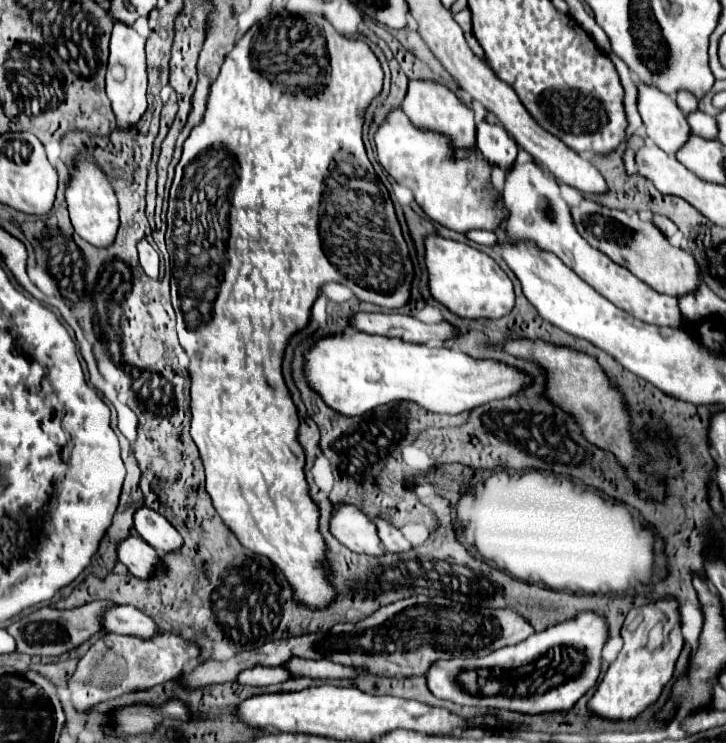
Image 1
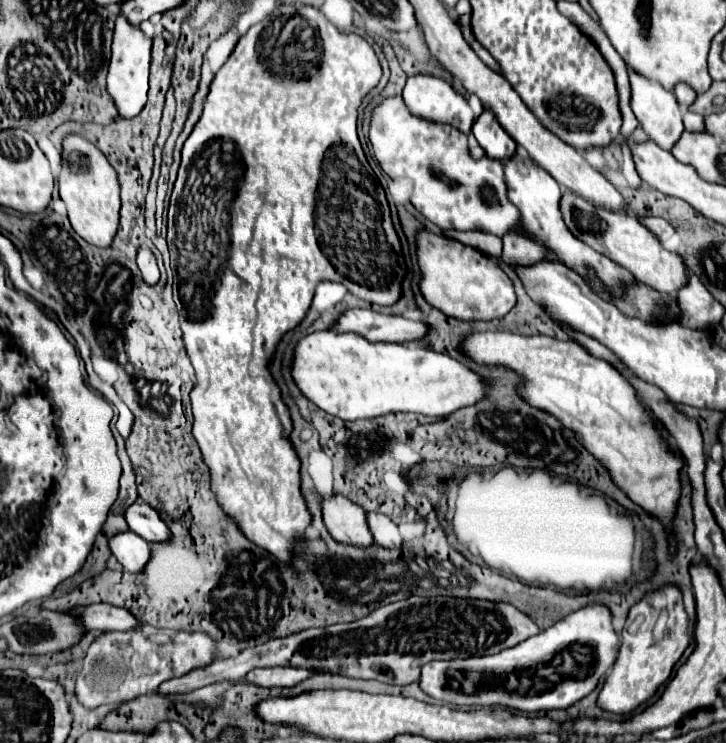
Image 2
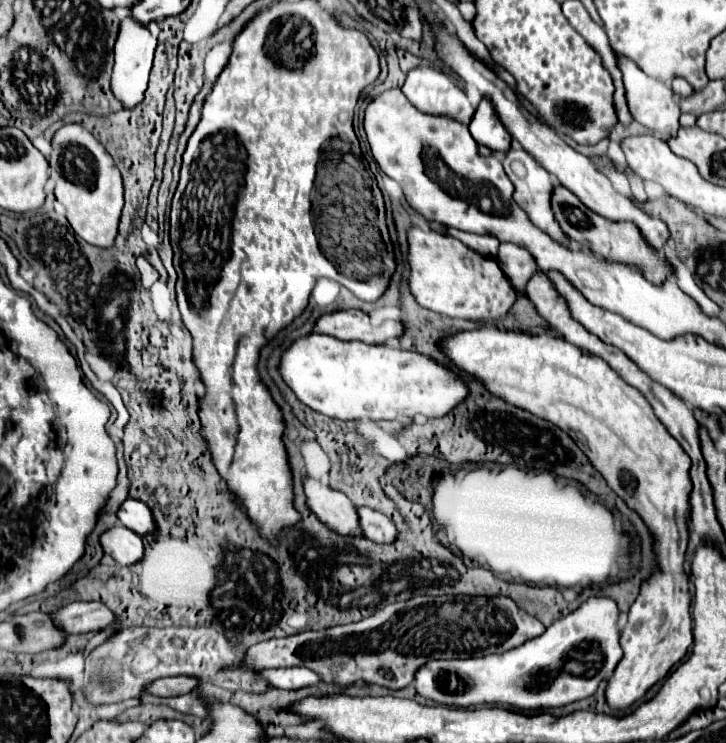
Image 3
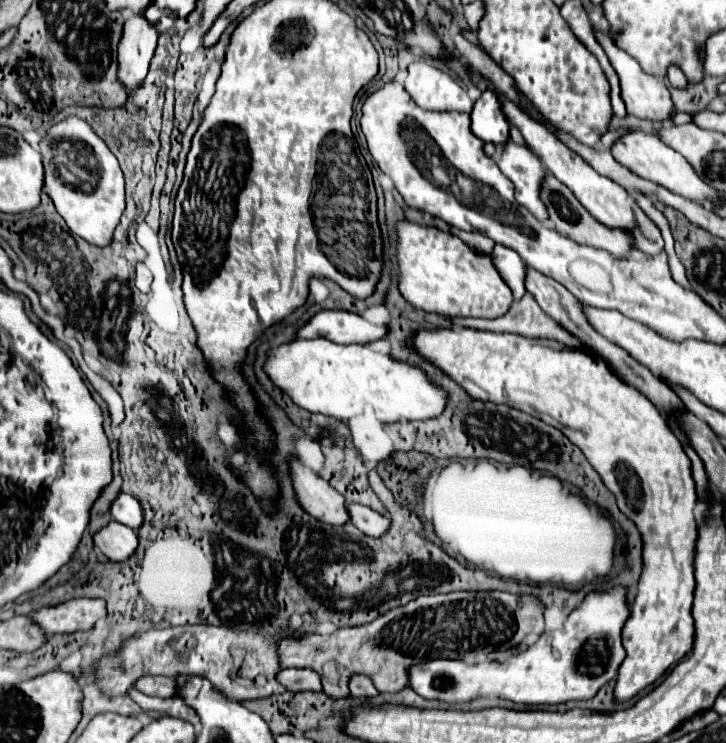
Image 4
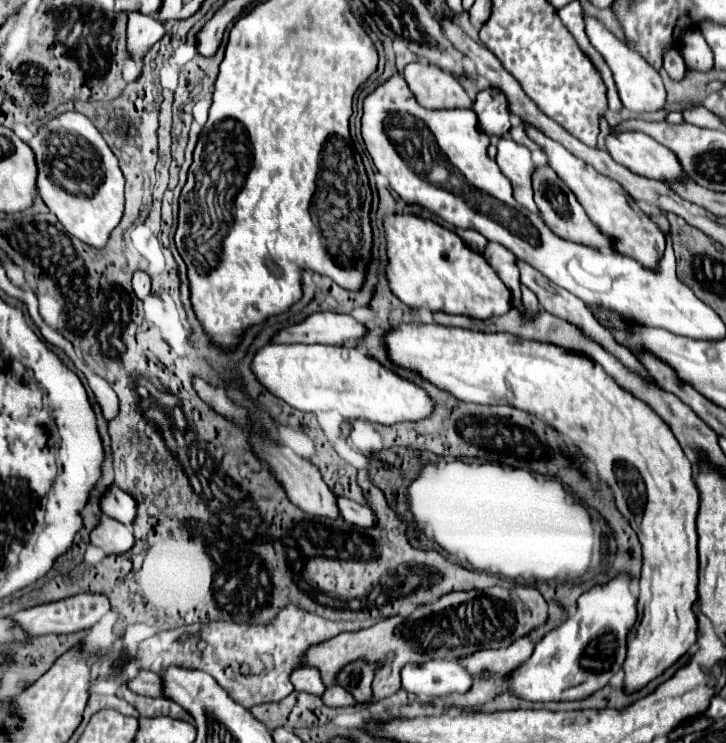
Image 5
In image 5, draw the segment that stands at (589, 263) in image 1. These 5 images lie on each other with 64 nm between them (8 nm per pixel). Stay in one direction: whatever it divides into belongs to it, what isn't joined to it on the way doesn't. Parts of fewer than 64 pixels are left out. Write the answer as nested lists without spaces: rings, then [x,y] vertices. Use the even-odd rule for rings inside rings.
[[[502,136],[496,144],[498,154],[496,162],[502,170],[502,174],[510,180],[514,188],[514,200],[528,208],[530,212],[536,212],[536,204],[532,200],[532,172],[534,172],[534,162],[530,158],[528,148],[516,144],[510,136]],[[488,242],[484,250],[484,258],[496,270],[500,280],[508,286],[508,290],[512,292],[512,300],[520,298],[520,272],[516,268],[516,256],[512,256],[508,248]]]

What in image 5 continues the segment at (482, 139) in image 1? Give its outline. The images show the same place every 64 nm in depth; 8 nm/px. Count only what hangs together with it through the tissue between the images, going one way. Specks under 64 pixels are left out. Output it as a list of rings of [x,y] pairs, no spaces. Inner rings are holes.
[[[486,88],[478,94],[474,110],[478,114],[480,128],[488,134],[502,136],[510,130],[510,110],[508,98],[498,88]]]

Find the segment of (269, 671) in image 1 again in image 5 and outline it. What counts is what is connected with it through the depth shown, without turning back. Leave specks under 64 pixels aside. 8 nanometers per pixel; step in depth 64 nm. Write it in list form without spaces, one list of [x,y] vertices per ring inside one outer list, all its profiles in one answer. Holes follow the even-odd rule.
[[[300,666],[292,674],[292,684],[294,684],[296,690],[310,692],[310,694],[316,694],[316,696],[322,696],[324,688],[326,688],[326,684],[322,682],[320,672],[318,672],[316,666]]]

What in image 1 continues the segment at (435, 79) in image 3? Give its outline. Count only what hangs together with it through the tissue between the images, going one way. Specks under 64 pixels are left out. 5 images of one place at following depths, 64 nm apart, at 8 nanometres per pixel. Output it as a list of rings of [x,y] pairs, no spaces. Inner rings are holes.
[[[410,80],[406,98],[402,102],[402,110],[418,128],[446,132],[446,136],[452,140],[452,146],[456,150],[476,146],[476,140],[474,140],[476,138],[476,124],[474,124],[472,110],[450,88],[446,88],[440,82],[434,82],[434,80]]]

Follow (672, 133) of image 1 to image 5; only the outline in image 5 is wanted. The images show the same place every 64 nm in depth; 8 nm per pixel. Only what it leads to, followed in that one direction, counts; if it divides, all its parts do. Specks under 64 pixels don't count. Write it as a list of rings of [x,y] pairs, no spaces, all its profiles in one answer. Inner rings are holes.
[[[584,14],[584,24],[586,24],[584,28],[586,28],[590,44],[602,54],[604,62],[608,64],[608,68],[614,74],[614,82],[616,82],[616,88],[618,88],[624,108],[628,108],[632,112],[640,112],[640,114],[662,110],[666,104],[666,90],[664,90],[660,74],[636,50],[628,48],[628,44],[624,40],[616,38],[608,28],[604,28],[594,16]]]

